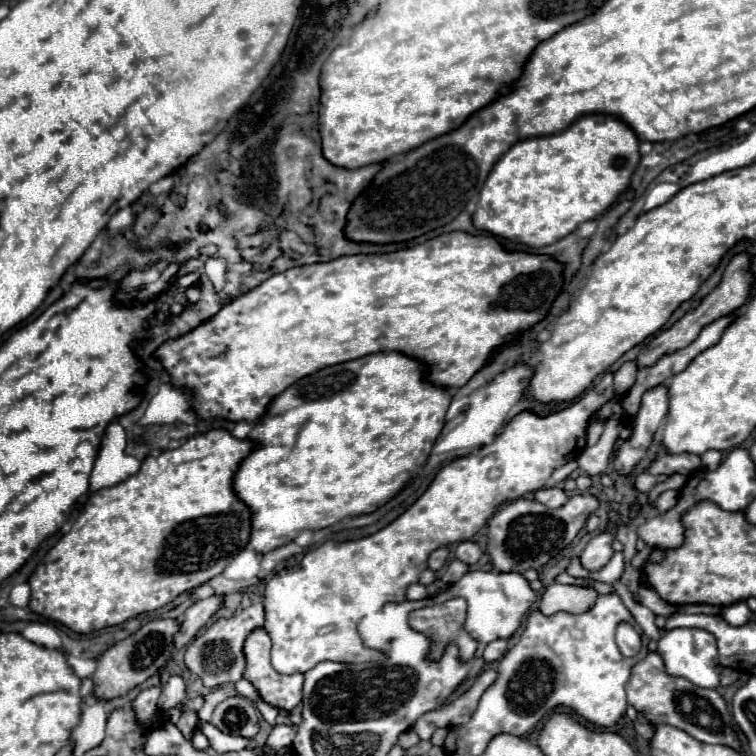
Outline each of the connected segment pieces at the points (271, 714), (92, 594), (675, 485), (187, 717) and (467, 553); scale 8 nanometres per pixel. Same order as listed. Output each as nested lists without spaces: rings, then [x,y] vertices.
[[[262,699],[256,702],[256,706],[260,713],[262,714],[263,718],[272,726],[276,726],[276,717],[278,715],[278,710],[274,710],[274,708],[264,702]]]
[[[214,428],[214,430],[208,430],[204,434],[196,434],[192,438],[188,438],[182,446],[174,448],[174,450],[164,450],[156,456],[148,456],[144,458],[140,470],[136,474],[132,474],[126,482],[120,482],[118,486],[112,486],[112,488],[102,488],[100,492],[92,494],[88,498],[88,502],[84,504],[84,510],[80,512],[80,518],[74,520],[72,528],[68,534],[64,534],[60,538],[60,542],[42,558],[42,562],[38,564],[36,572],[32,574],[30,578],[30,588],[32,588],[32,604],[30,608],[44,616],[44,618],[50,618],[50,620],[58,620],[62,624],[66,624],[68,628],[72,628],[74,632],[78,634],[88,634],[88,632],[96,632],[96,630],[102,630],[102,628],[108,628],[108,626],[116,626],[116,624],[122,624],[126,622],[128,618],[134,618],[142,612],[152,612],[152,610],[158,610],[162,606],[166,606],[168,602],[172,602],[178,594],[182,592],[190,592],[194,588],[198,588],[200,584],[208,582],[210,578],[218,576],[234,556],[238,556],[242,552],[242,548],[248,546],[250,542],[250,532],[252,532],[252,510],[250,506],[246,506],[234,492],[234,476],[238,472],[238,466],[250,456],[250,452],[254,450],[254,442],[244,438],[244,440],[238,440],[232,436],[232,432],[228,432],[226,428]]]
[[[673,474],[668,477],[664,482],[658,482],[650,492],[648,492],[648,496],[650,496],[650,500],[654,502],[656,500],[656,496],[660,494],[660,492],[664,492],[664,490],[669,489],[682,489],[685,485],[685,477],[681,474]]]
[[[184,712],[184,714],[180,716],[180,720],[176,723],[176,726],[180,728],[180,732],[186,734],[186,738],[192,738],[194,724],[196,724],[196,712]]]
[[[460,542],[460,544],[456,546],[454,554],[456,554],[456,558],[458,558],[460,562],[464,562],[464,564],[472,566],[472,564],[476,564],[476,562],[478,562],[478,558],[480,558],[482,550],[480,550],[480,546],[478,546],[476,542]]]

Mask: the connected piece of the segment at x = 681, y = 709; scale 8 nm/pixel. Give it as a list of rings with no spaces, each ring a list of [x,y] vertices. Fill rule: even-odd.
[[[650,652],[642,662],[632,668],[630,680],[626,684],[626,694],[628,704],[632,704],[640,714],[644,714],[650,724],[670,724],[688,732],[700,742],[720,744],[742,752],[742,742],[734,732],[734,724],[730,722],[730,712],[722,696],[716,690],[698,688],[684,678],[670,678],[658,654]]]

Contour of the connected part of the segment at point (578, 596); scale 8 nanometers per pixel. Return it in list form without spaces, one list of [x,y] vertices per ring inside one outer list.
[[[552,584],[544,590],[538,610],[546,616],[556,612],[584,614],[596,604],[598,592],[590,586],[570,586],[570,584]]]

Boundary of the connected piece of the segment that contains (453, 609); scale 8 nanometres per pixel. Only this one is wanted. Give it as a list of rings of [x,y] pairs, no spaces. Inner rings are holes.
[[[452,598],[442,604],[434,604],[422,610],[414,610],[408,616],[410,628],[422,632],[430,640],[430,654],[428,658],[438,662],[448,644],[458,646],[460,662],[468,662],[474,658],[476,642],[464,630],[468,602],[464,598]]]

